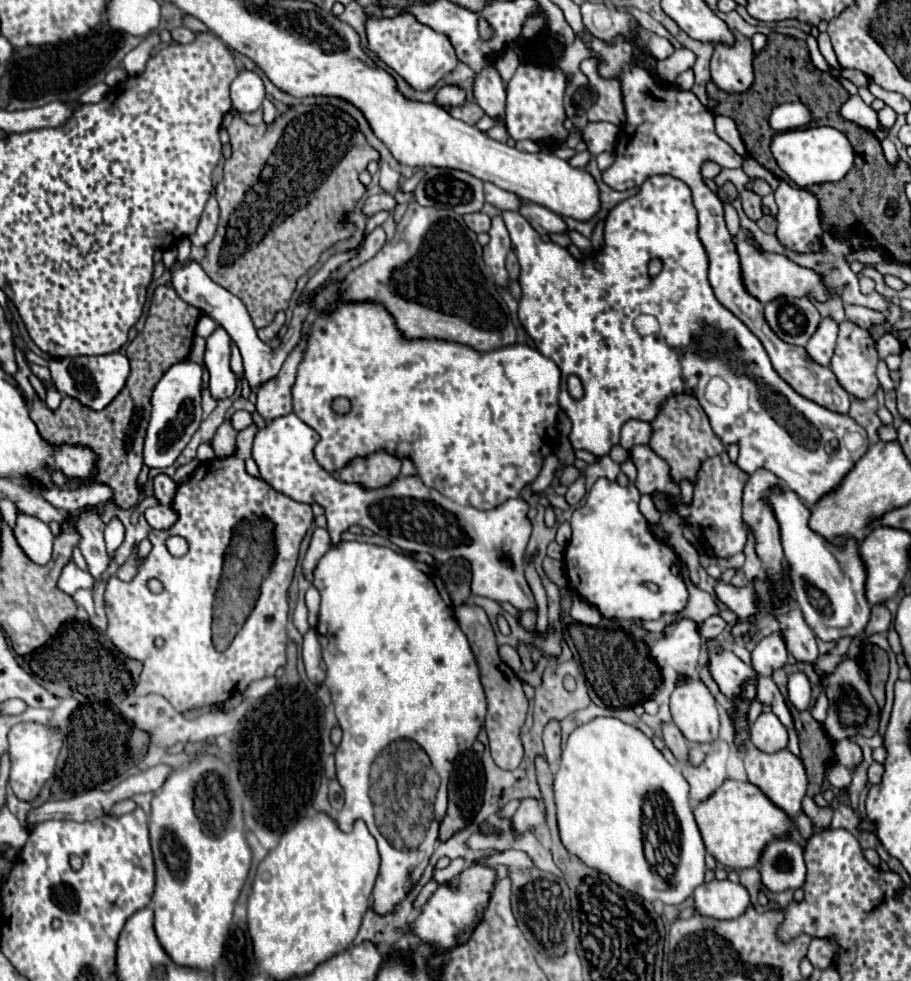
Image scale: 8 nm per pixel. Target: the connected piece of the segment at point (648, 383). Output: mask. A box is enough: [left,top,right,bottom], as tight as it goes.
[502,176,868,506]

